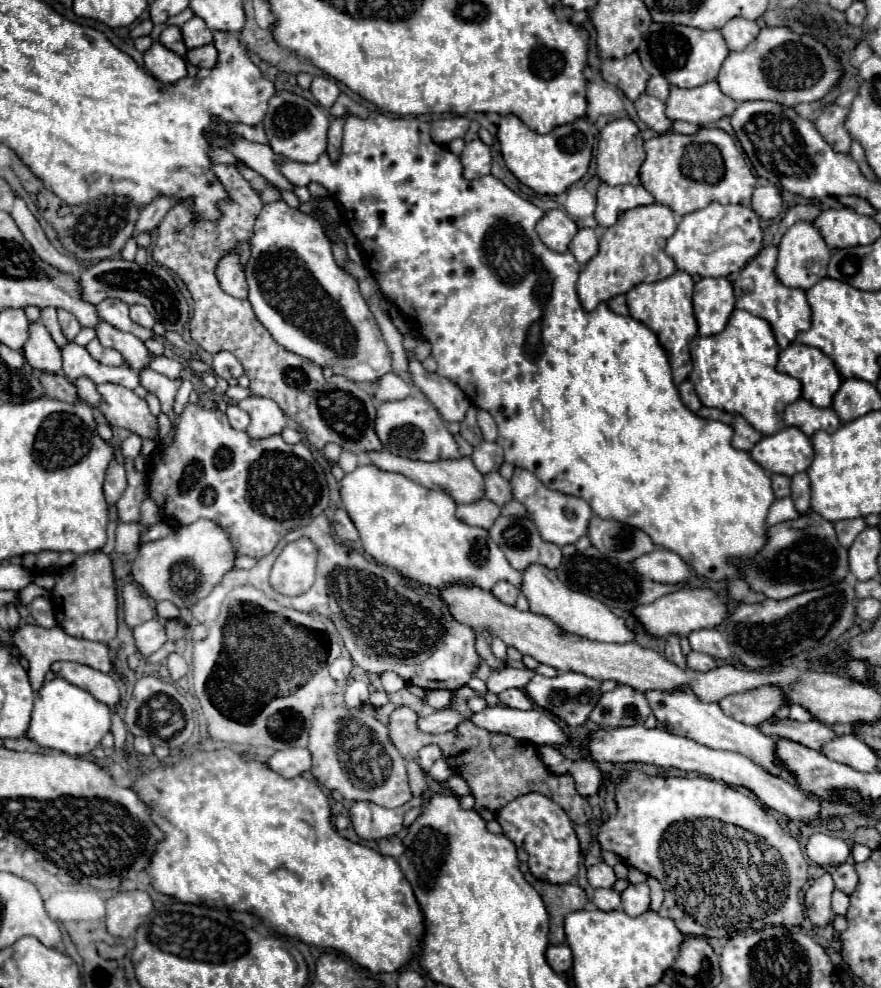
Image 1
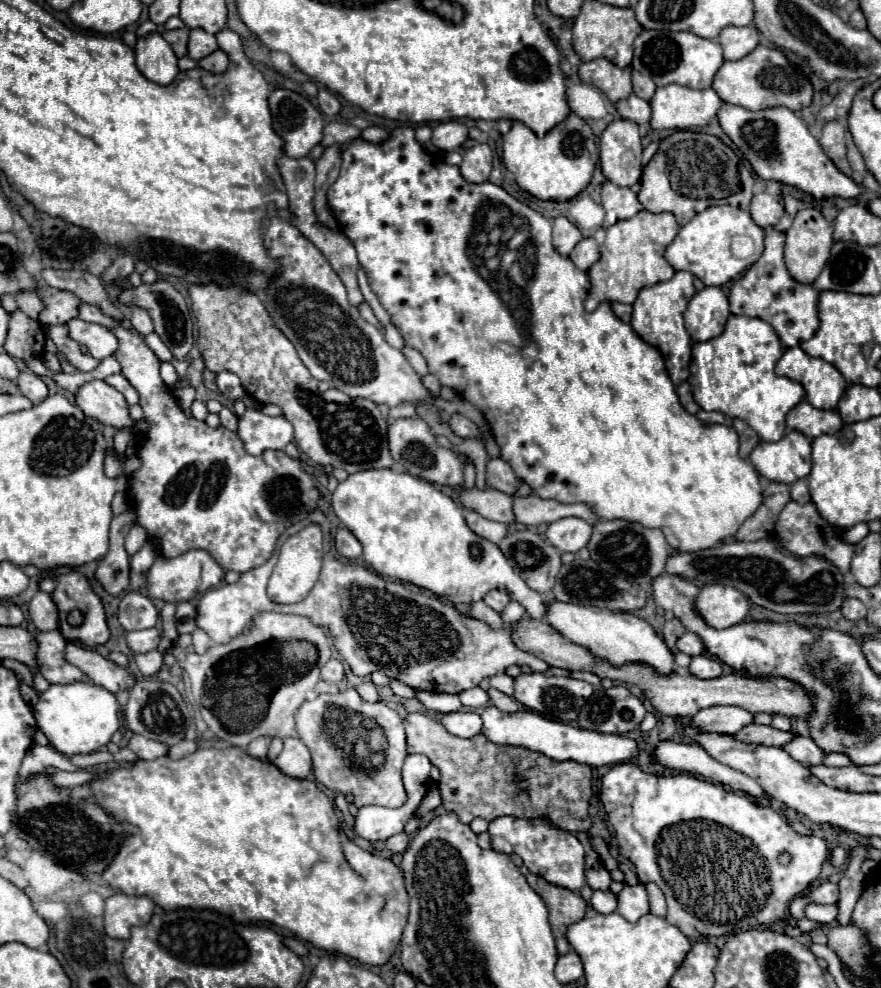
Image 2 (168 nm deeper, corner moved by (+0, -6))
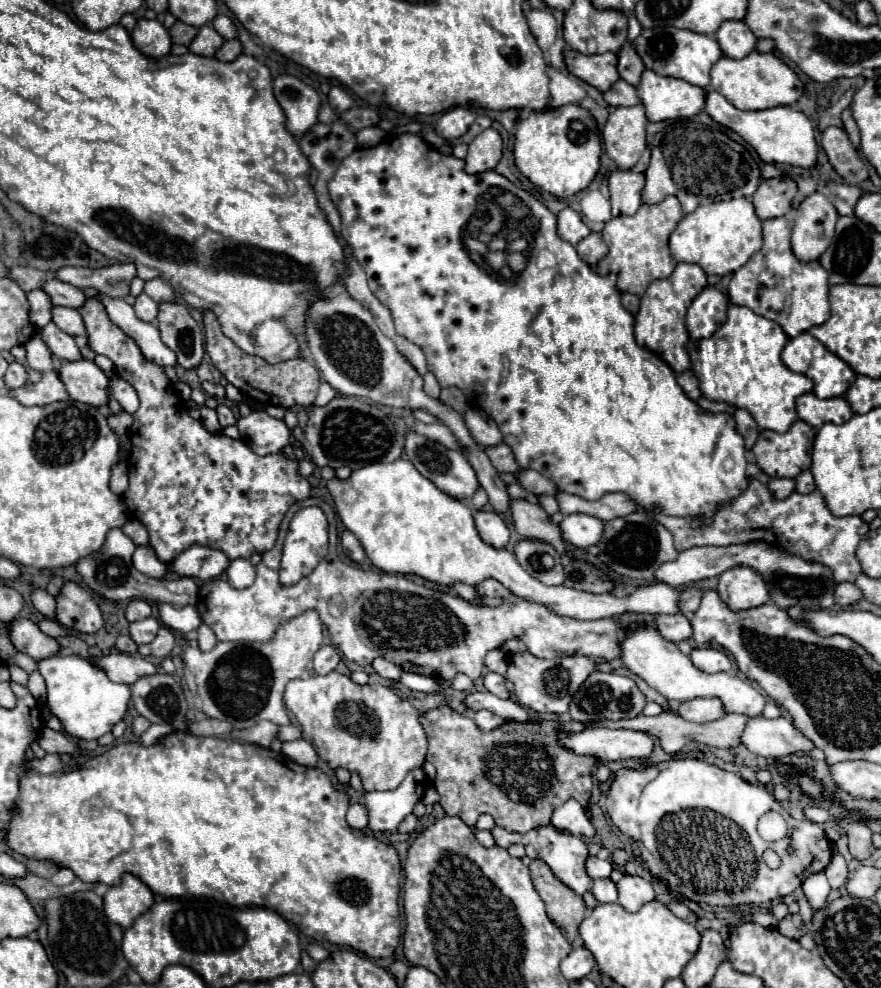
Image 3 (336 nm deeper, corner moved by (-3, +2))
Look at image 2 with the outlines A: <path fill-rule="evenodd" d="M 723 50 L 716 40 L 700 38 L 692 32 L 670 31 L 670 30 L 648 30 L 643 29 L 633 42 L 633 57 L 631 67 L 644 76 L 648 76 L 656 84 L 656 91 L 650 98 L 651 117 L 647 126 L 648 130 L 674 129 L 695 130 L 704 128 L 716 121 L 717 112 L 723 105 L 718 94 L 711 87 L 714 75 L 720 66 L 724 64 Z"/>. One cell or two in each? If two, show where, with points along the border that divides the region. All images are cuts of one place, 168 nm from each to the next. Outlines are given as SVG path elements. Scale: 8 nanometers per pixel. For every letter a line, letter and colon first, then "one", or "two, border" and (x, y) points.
A: two, border (657, 87), (672, 82), (695, 89), (711, 87)

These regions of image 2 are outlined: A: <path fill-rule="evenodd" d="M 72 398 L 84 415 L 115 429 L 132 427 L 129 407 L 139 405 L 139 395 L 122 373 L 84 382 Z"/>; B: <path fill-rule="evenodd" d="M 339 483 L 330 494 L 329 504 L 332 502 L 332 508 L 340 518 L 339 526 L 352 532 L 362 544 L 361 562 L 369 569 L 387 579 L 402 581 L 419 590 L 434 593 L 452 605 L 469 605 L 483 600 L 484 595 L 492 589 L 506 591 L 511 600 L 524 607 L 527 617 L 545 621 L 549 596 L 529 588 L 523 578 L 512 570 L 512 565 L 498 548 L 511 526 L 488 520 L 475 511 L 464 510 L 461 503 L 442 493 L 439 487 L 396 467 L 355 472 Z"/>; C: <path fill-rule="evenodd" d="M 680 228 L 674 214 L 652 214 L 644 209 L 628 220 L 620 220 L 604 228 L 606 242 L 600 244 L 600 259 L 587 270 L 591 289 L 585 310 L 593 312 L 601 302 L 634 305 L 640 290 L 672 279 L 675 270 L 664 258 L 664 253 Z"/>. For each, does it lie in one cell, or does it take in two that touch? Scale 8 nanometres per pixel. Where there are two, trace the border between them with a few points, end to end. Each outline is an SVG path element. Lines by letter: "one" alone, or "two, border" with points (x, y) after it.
A: two, border (104, 381), (114, 387), (129, 406)
B: two, border (464, 510), (463, 514), (467, 525), (478, 535), (497, 545)
C: one

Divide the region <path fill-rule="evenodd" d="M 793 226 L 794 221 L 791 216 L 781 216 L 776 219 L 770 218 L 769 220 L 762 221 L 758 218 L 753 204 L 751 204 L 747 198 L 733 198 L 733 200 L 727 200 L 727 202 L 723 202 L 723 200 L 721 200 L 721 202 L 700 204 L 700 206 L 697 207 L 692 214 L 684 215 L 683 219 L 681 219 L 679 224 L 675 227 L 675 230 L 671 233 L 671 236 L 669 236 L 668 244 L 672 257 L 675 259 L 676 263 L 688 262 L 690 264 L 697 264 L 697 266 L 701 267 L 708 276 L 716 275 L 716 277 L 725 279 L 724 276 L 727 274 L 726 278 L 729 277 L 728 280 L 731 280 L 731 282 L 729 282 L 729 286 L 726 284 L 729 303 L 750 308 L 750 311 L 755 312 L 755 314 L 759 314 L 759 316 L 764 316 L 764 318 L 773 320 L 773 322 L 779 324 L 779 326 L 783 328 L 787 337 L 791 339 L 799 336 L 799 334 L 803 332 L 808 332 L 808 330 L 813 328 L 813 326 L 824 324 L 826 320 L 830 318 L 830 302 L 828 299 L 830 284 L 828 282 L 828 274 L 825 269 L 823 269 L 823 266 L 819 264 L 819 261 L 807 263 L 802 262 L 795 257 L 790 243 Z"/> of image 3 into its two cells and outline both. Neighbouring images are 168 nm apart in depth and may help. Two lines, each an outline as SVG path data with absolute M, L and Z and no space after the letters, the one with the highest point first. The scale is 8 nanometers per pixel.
M747 198L700 204L692 214L684 215L669 236L669 249L676 263L697 264L708 276L725 279L732 276L762 247L762 220Z
M781 216L762 221L762 247L751 259L729 276L729 286L726 284L727 297L730 304L750 308L750 311L773 320L779 324L789 339L808 332L813 326L824 324L830 318L830 302L828 299L828 274L819 261L802 262L791 249L791 234L794 221L791 216Z

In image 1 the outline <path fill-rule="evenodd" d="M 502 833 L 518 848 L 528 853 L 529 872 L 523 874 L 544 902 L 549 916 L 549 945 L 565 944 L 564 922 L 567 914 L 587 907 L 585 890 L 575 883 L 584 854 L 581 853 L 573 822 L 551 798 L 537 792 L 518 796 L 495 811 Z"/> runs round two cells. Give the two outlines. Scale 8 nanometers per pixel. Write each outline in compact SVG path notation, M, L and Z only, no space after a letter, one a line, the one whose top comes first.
M537 792L518 796L504 808L495 811L495 819L500 823L504 836L509 838L517 849L522 848L528 853L529 872L538 880L549 884L575 881L584 854L581 853L573 822L551 798Z
M531 872L523 874L544 902L549 916L549 945L565 944L564 922L567 914L587 907L585 890L575 881L565 884L549 884L538 880Z

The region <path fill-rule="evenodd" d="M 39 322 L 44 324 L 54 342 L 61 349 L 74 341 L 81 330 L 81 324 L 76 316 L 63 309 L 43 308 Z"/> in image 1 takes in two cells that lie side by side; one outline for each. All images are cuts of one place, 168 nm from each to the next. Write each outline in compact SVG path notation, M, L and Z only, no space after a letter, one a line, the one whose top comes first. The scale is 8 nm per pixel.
M43 308L39 322L44 324L46 330L48 330L50 336L52 336L58 347L62 349L69 344L68 338L64 335L62 327L60 327L56 308Z
M57 309L57 317L66 338L68 338L69 342L74 341L76 335L78 335L81 330L81 324L76 319L76 316L66 310Z

